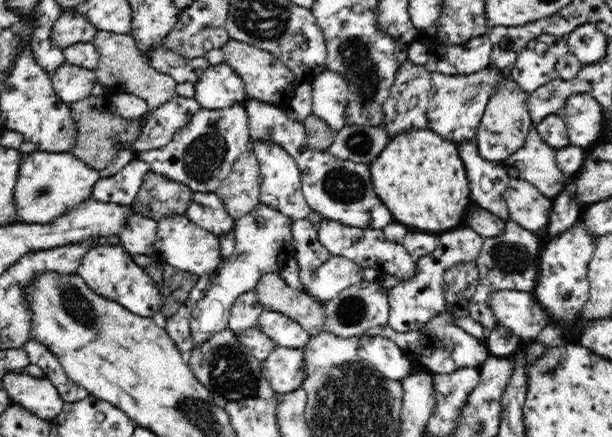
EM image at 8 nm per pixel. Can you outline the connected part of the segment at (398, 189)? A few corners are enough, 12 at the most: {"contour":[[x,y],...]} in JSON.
{"contour":[[427,129],[369,161],[395,222],[462,226],[473,202],[455,143]]}

